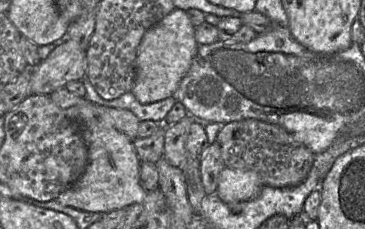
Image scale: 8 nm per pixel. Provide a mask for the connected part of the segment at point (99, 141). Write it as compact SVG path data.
M60 88L52 92L49 97L62 109L73 106L78 108L78 115L83 123L83 137L87 146L88 163L81 177L68 189L57 197L57 202L63 206L73 207L81 211L108 213L113 210L126 208L132 204L140 203L146 197L146 191L140 183L140 159L135 152L132 140L124 133L118 131L110 122L104 121L97 113L97 106L84 97Z

